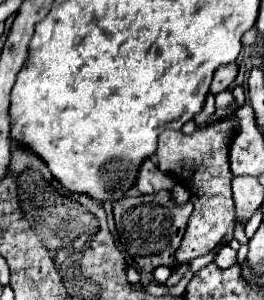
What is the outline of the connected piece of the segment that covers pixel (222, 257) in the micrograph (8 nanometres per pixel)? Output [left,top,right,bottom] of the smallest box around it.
[213,245,237,269]

